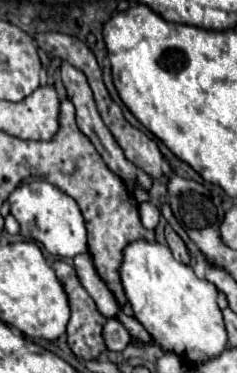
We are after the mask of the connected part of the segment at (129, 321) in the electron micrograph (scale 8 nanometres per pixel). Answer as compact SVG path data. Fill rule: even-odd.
M120 309L118 311L118 315L116 315L116 319L130 331L130 335L132 337L138 337L138 339L142 339L144 343L152 343L152 337L148 335L148 331L134 319L134 317L130 317L130 315L124 315L124 311Z

